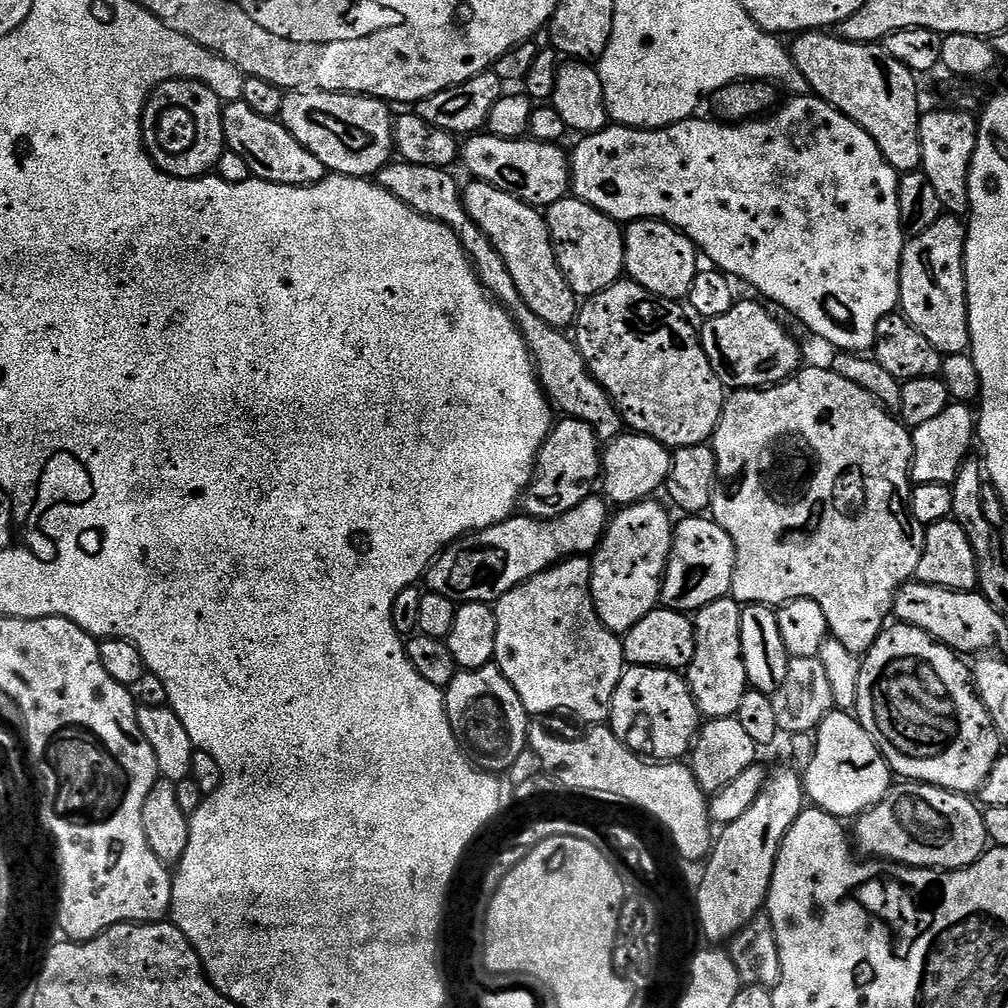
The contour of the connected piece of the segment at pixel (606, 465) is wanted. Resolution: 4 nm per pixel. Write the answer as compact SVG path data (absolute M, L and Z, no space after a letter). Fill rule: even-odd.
M621 434L615 440L607 441L602 448L603 495L613 505L627 506L655 497L656 491L668 483L668 470L672 464L669 449L654 438L639 434Z

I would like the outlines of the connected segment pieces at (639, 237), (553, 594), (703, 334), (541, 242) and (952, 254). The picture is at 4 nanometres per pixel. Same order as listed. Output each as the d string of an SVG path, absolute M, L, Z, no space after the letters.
M634 220L623 233L624 267L630 279L663 300L683 301L698 271L698 249L691 238L662 220Z
M587 555L574 556L570 560L564 560L560 564L554 564L542 574L522 582L514 590L510 590L494 605L496 614L496 655L494 662L502 670L502 674L514 686L518 698L522 698L522 706L528 713L536 718L544 718L547 712L573 712L580 720L585 720L588 726L600 726L612 715L612 699L614 690L618 690L618 682L622 678L626 661L624 659L624 642L617 633L611 632L598 618L598 610L592 601L592 561Z
M741 299L726 314L699 325L700 345L710 362L710 370L728 390L771 388L795 376L801 367L800 348L783 326L763 308L763 303Z
M473 179L468 183L472 184L465 183L462 188L466 214L470 214L478 230L482 230L486 238L490 238L494 250L502 254L502 262L506 262L506 270L510 270L510 278L514 278L514 286L518 286L518 294L522 294L522 302L526 302L528 309L538 314L538 318L542 318L542 322L546 322L551 328L567 329L567 324L569 327L578 315L578 297L566 282L556 261L556 251L552 245L552 235L548 229L545 213L539 208L533 208L531 204L514 198L514 194L506 194L506 190L498 190L490 186L485 180Z
M943 215L923 234L911 237L900 259L899 311L944 356L967 353L968 295L964 281L964 247L968 229L959 216Z

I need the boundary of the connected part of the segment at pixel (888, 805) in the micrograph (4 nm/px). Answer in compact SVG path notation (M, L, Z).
M893 783L886 798L859 817L855 824L854 844L859 851L860 848L864 851L865 857L906 864L909 868L968 868L984 855L990 844L984 814L977 801L933 784Z

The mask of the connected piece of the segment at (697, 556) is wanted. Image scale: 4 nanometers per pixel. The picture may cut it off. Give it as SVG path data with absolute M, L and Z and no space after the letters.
M688 514L684 521L675 525L672 534L672 549L668 565L664 568L664 579L660 581L660 604L665 608L695 614L729 595L734 582L736 551L730 534L722 530L716 521L704 514Z

